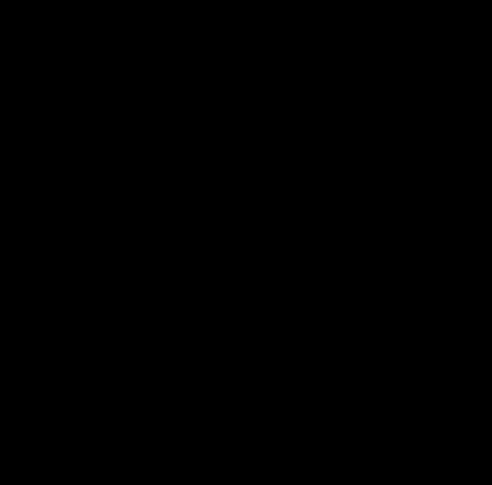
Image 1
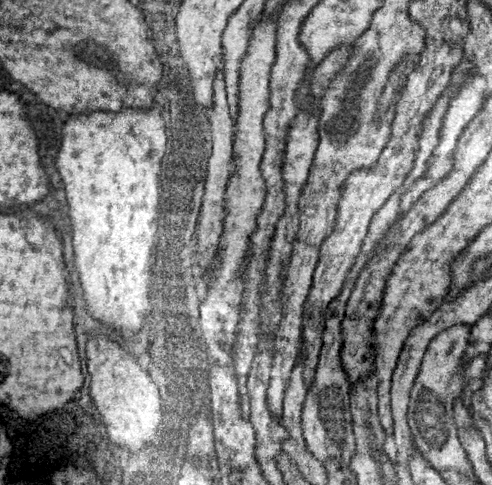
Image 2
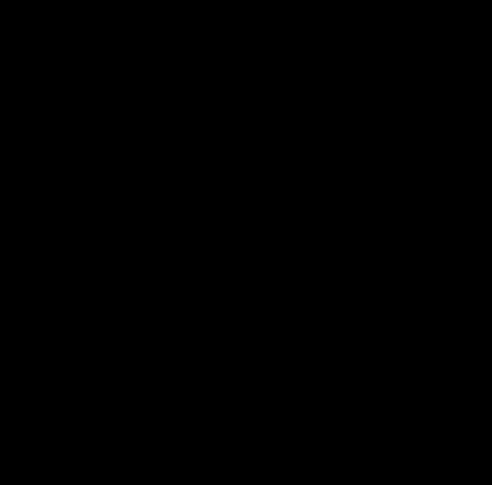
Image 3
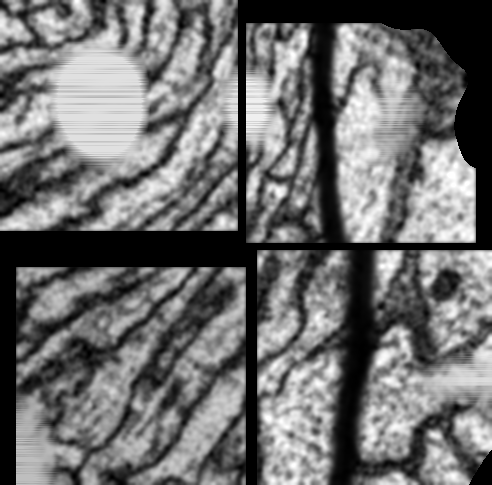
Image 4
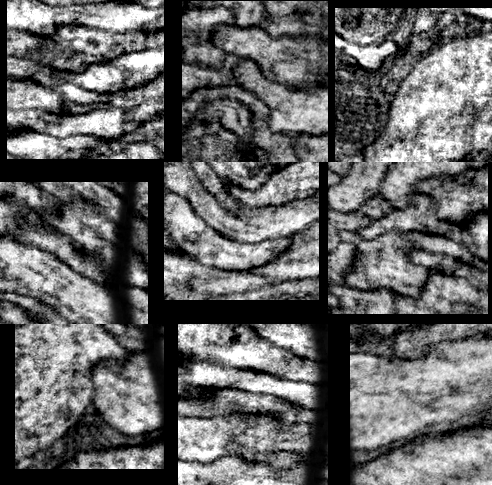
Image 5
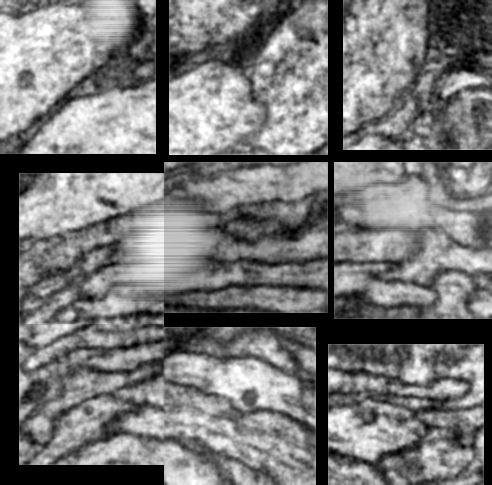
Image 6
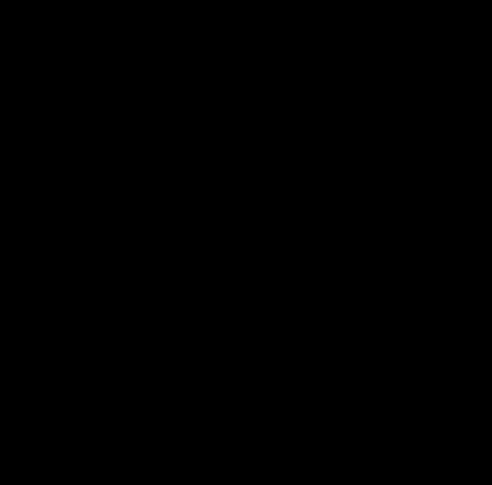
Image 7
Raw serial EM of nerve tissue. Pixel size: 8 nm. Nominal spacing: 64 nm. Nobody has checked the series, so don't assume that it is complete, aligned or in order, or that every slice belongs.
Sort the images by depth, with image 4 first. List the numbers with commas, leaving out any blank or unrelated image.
4, 5, 6, 2

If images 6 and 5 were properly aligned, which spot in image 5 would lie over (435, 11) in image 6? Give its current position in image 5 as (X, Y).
(376, 128)

